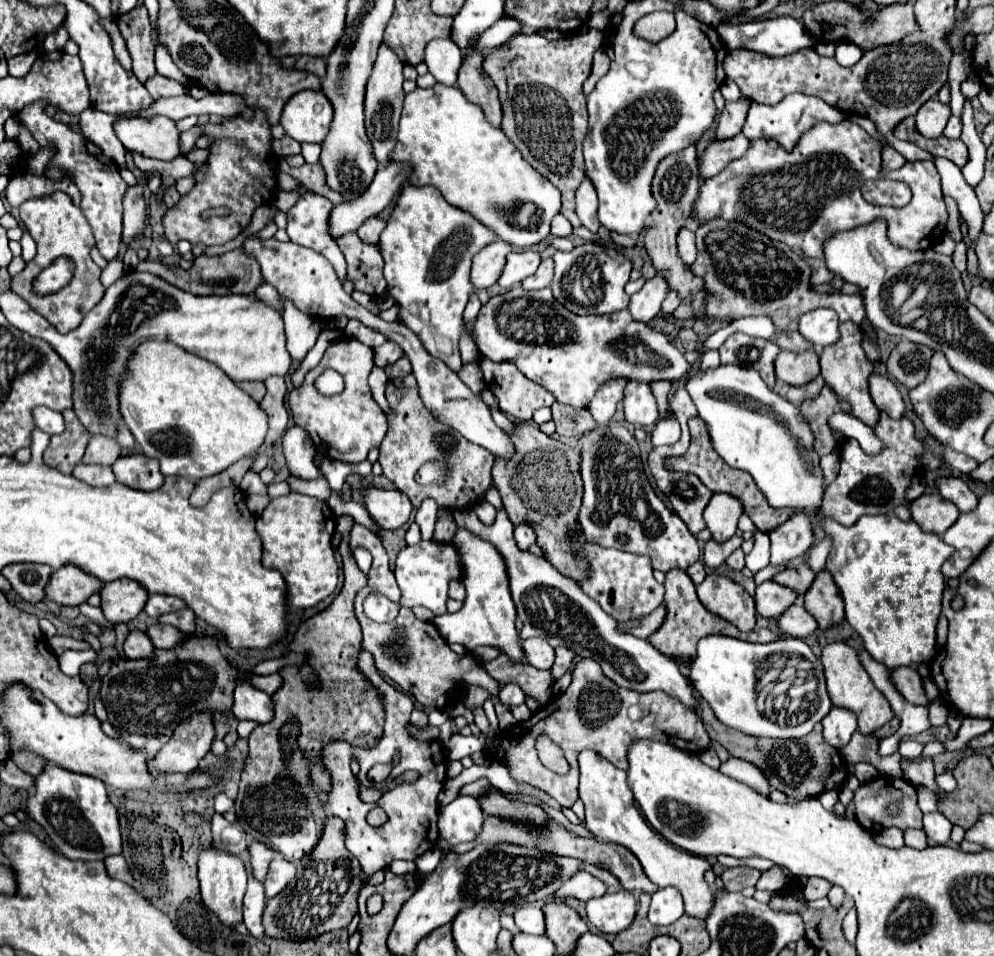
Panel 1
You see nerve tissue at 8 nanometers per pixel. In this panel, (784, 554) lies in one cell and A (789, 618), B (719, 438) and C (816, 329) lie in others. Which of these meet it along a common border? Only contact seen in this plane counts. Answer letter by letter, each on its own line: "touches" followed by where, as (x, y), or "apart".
A: apart
B: touches (808, 516)
C: apart

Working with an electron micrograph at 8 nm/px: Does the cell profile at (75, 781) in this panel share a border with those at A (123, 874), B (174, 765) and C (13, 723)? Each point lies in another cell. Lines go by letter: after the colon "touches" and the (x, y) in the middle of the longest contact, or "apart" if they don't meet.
A: touches (112, 855)
B: apart
C: touches (80, 774)

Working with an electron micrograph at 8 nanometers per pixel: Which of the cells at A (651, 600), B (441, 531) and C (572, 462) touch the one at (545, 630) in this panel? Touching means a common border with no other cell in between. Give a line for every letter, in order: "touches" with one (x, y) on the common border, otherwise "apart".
A: touches (597, 603)
B: touches (454, 519)
C: touches (503, 505)

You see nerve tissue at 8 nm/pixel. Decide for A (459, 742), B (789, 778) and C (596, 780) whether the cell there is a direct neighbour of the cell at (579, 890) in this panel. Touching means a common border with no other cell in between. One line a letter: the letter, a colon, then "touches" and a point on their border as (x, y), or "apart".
A: apart
B: apart
C: apart

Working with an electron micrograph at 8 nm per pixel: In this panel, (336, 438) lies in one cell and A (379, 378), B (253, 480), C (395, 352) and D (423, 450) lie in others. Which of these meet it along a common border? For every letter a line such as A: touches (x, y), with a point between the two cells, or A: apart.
A: touches (371, 392)
B: apart
C: touches (373, 355)
D: touches (386, 430)

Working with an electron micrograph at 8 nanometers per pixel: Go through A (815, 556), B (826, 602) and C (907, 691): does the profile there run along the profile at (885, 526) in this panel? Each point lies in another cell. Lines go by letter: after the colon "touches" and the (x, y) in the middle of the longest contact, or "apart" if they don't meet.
A: touches (831, 549)
B: touches (838, 590)
C: touches (902, 666)

